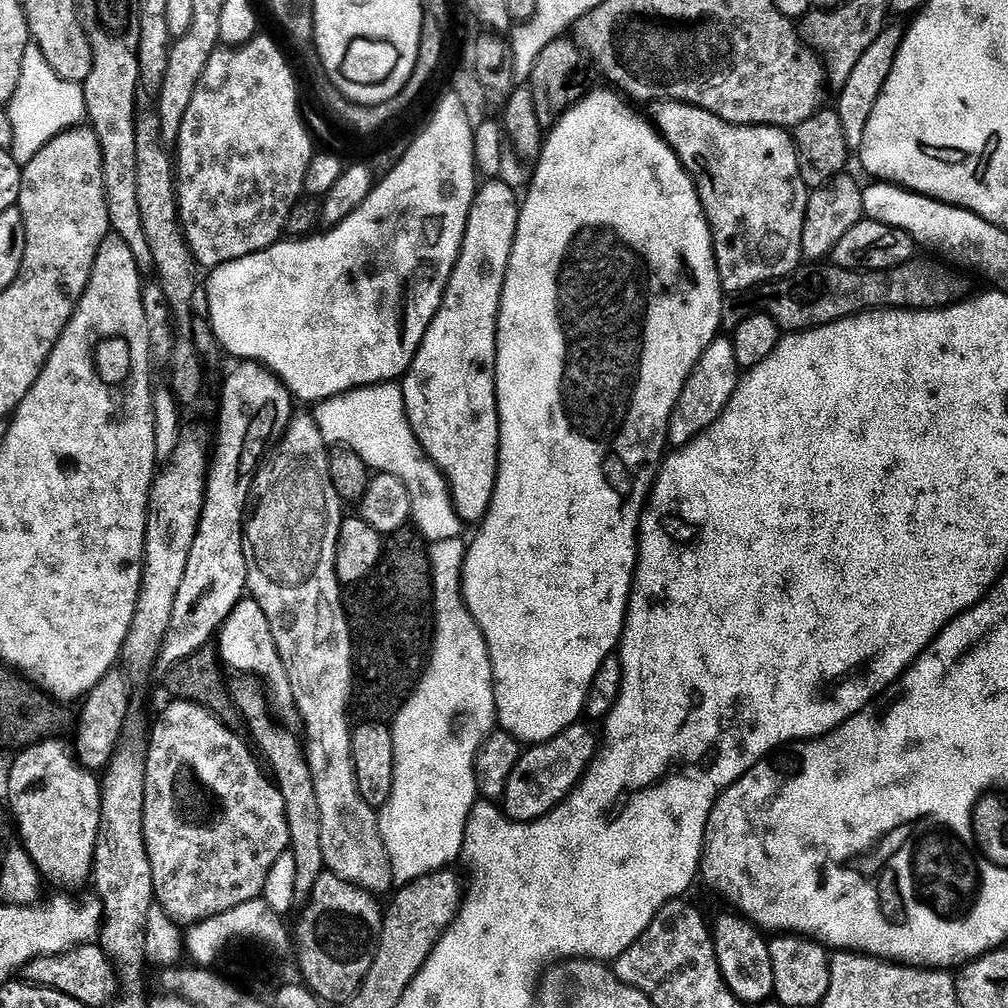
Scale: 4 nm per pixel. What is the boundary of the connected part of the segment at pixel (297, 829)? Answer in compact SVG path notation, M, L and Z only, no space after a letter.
M249 674L237 675L235 679L232 688L230 687L232 703L238 709L246 728L248 724L252 731L258 752L260 747L259 755L266 764L268 759L271 779L282 794L282 802L286 806L288 843L297 866L294 894L297 901L304 902L314 890L314 882L318 882L318 878L326 870L322 858L322 813L318 810L318 794L314 794L314 778L310 778L308 754L299 735L296 737L290 729L276 724L272 708L268 705L268 696L264 693L265 685Z

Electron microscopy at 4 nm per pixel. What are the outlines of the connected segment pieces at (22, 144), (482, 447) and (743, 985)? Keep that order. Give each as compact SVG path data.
M34 43L28 45L22 64L22 82L18 84L18 90L7 109L14 130L10 151L21 166L28 164L30 158L34 158L34 154L38 154L38 150L42 150L42 146L49 144L55 136L81 127L88 119L83 84L61 78L46 60L46 54Z
M499 178L489 179L479 185L466 222L460 256L448 279L440 309L422 338L412 365L402 377L410 426L425 454L437 464L447 480L456 513L468 526L479 525L487 514L498 478L500 411L496 401L496 339L502 290L520 221L520 205L517 189L504 184Z
M739 914L731 915L718 917L716 924L714 920L710 928L720 973L734 998L746 1006L764 1004L774 997L774 966L770 963L769 941L751 920L745 920Z

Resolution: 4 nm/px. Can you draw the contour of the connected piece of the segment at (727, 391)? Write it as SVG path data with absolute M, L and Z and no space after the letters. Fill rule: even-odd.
M718 338L710 342L702 358L698 358L686 386L682 386L682 394L678 394L678 402L670 414L669 445L683 446L690 443L695 436L701 436L719 418L722 410L726 410L741 375L742 369L738 358L734 358L734 346L731 339Z

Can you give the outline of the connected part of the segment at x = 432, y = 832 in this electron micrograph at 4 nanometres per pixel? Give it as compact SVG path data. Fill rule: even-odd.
M442 538L442 542L431 542L427 545L428 561L432 571L432 603L431 615L434 617L434 635L430 640L430 655L426 660L426 667L412 691L408 701L400 707L391 721L392 737L394 738L394 786L390 790L390 798L379 809L378 819L380 822L380 838L384 843L385 854L388 856L388 865L391 868L391 879L397 885L403 886L422 878L431 872L439 872L452 866L452 863L461 859L464 851L464 835L466 834L466 818L470 810L475 806L478 793L476 779L474 778L474 758L478 754L478 746L497 727L496 718L496 682L492 679L492 663L486 646L486 638L478 626L478 622L470 614L470 610L464 601L464 559L468 553L468 544L461 538Z

